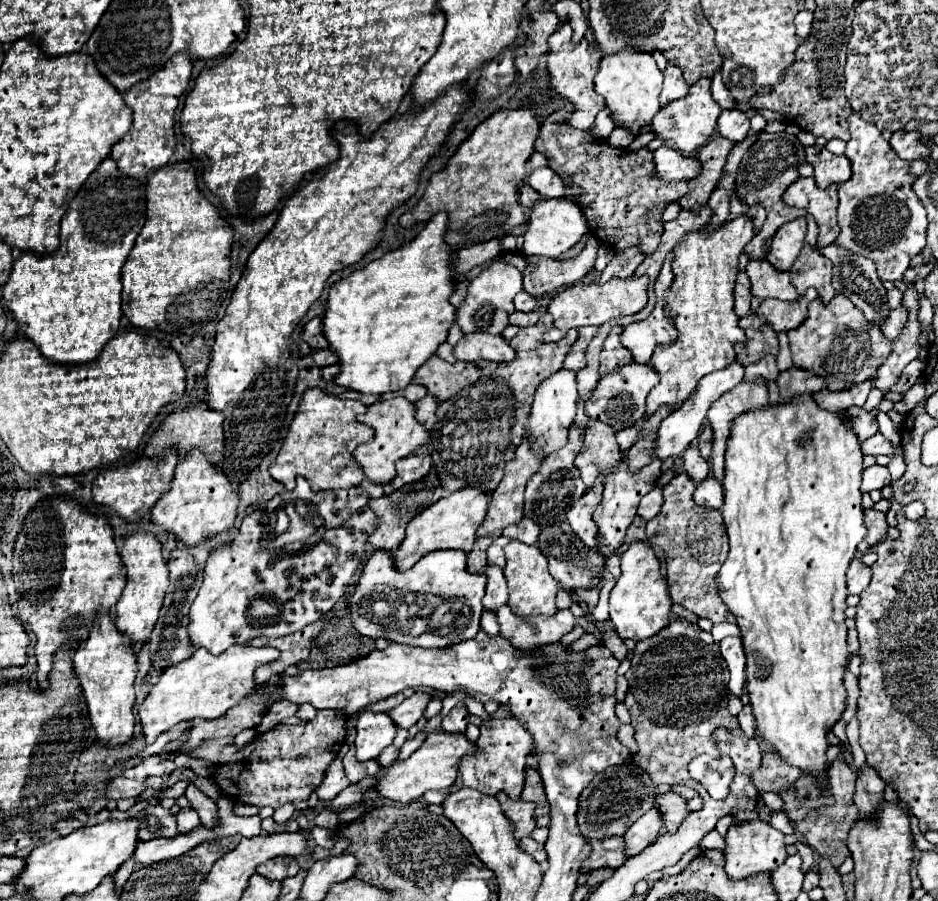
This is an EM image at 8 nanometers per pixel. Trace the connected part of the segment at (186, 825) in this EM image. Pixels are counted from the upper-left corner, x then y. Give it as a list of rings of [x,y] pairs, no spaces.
[[[181,808],[175,818],[177,818],[177,830],[179,832],[193,830],[193,828],[197,828],[201,824],[201,820],[199,820],[199,816],[197,816],[197,812],[193,808]]]

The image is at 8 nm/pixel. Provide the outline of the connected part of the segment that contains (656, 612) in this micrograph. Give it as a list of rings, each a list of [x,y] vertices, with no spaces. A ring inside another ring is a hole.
[[[633,542],[633,546],[629,546],[629,550],[621,556],[621,570],[623,574],[617,580],[609,598],[609,620],[623,640],[639,642],[651,638],[669,624],[671,612],[665,578],[661,576],[661,566],[653,554],[653,548],[645,546],[645,542]]]

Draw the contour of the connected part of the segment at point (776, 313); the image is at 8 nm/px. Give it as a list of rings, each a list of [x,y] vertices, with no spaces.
[[[809,288],[805,296],[801,296],[797,302],[777,302],[777,300],[761,302],[759,310],[749,318],[741,318],[739,326],[743,330],[747,328],[761,330],[765,324],[769,324],[775,332],[795,330],[807,318],[807,306],[815,298],[817,298],[817,290]]]

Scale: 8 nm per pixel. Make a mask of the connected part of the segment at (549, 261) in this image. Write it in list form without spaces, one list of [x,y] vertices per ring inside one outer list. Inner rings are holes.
[[[589,236],[587,246],[571,260],[557,260],[545,256],[529,256],[523,272],[523,290],[531,296],[559,292],[581,280],[595,264],[599,242]]]

